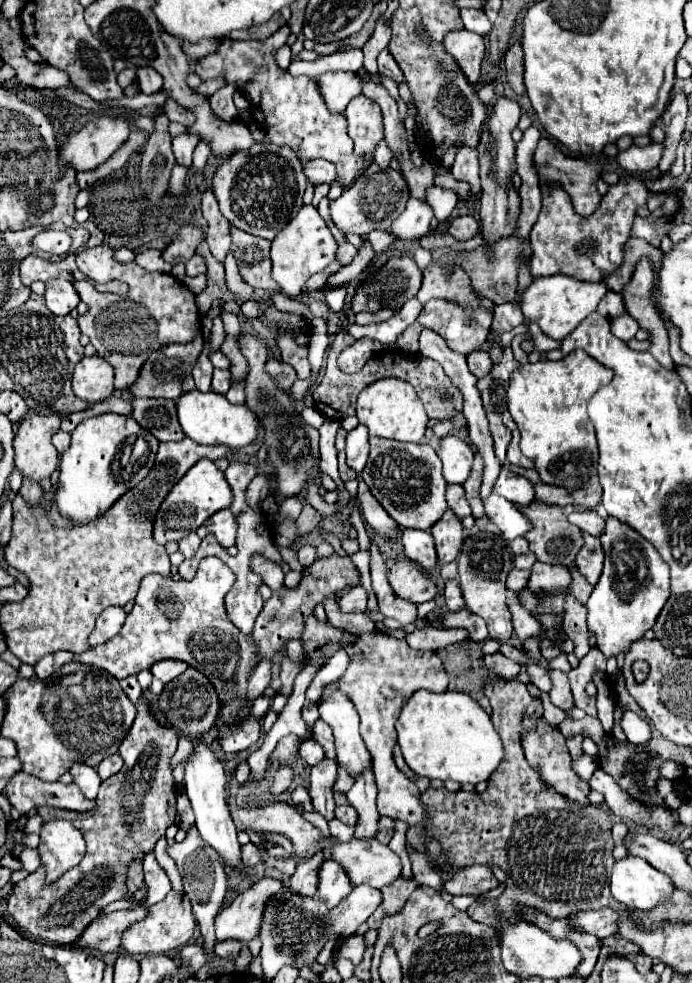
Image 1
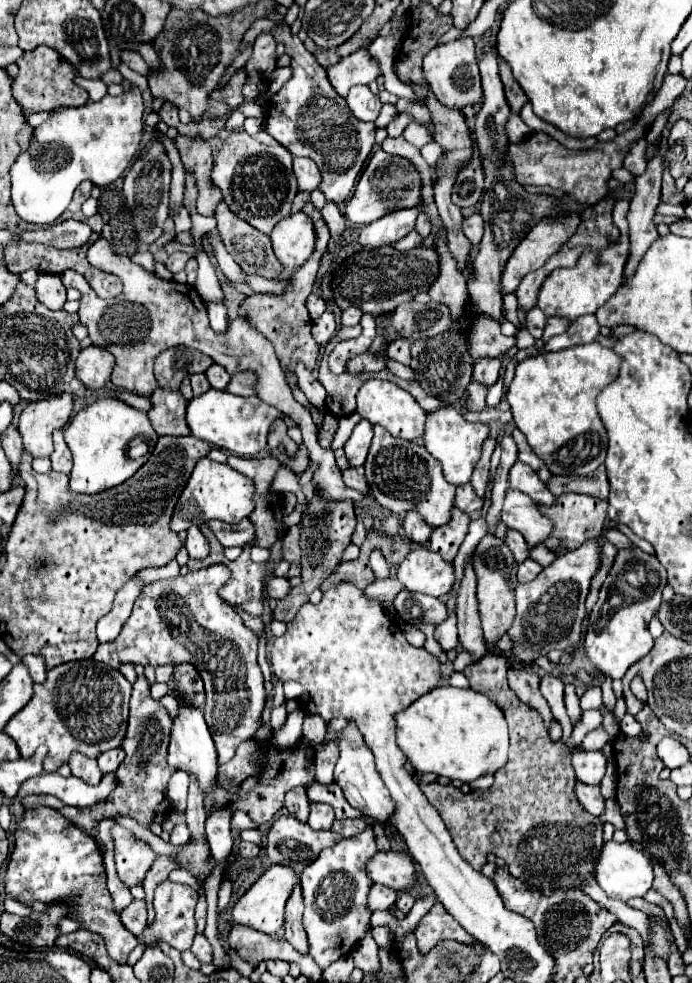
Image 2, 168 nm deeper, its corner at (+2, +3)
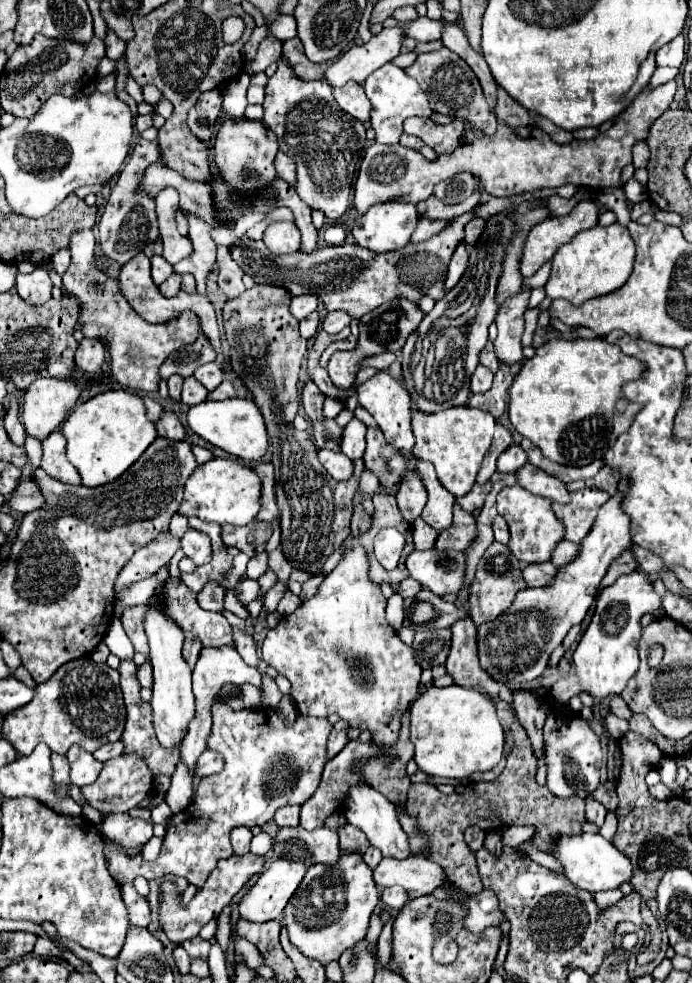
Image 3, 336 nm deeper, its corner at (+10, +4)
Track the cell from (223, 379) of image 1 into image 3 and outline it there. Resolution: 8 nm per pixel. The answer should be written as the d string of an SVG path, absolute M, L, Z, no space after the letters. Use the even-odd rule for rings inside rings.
M206 363L206 365L202 365L200 369L194 371L194 377L196 377L208 391L212 391L212 389L216 389L216 387L220 385L220 381L224 379L224 371L222 371L222 367L220 367L218 363Z

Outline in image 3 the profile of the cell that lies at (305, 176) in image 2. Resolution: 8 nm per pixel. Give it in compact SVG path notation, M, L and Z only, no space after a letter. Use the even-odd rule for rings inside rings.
M278 151L274 167L276 167L276 173L278 173L280 179L284 179L290 185L296 183L296 165L294 165L294 161L288 155L284 155L282 151Z

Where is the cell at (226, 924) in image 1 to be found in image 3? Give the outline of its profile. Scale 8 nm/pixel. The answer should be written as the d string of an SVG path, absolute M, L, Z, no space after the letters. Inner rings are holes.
M274 859L266 873L260 875L258 883L242 897L238 911L246 921L272 921L280 919L288 899L302 883L308 867L286 859Z

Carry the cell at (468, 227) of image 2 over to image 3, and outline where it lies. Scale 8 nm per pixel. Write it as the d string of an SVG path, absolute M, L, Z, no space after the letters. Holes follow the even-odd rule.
M474 217L474 219L466 225L466 229L464 229L464 231L466 231L466 245L474 245L476 239L480 239L484 227L486 227L486 219Z

